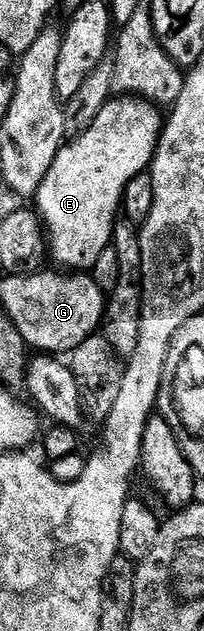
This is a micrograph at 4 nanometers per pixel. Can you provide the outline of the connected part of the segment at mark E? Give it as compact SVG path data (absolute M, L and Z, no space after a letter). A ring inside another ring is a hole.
M118 95L113 99L106 102L105 107L100 111L100 115L96 115L96 119L91 121L85 129L81 130L77 134L78 137L74 142L71 140L69 143L63 144L62 148L59 149L56 159L52 163L52 167L48 171L48 175L44 179L44 183L38 188L36 194L37 212L40 214L42 224L48 234L48 253L52 258L55 257L59 261L59 266L65 267L70 271L86 271L89 270L89 265L94 265L102 257L102 252L107 248L108 250L112 245L112 238L116 228L116 222L114 222L114 216L118 213L118 204L122 201L122 192L129 187L130 181L134 181L138 176L145 174L147 170L151 168L154 154L158 152L158 138L162 135L162 126L164 124L164 117L161 113L159 106L155 105L152 101L143 101L140 97L133 95Z

